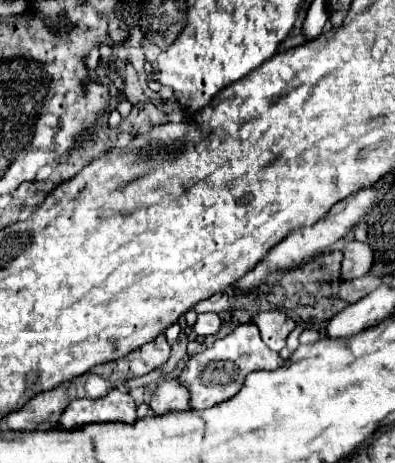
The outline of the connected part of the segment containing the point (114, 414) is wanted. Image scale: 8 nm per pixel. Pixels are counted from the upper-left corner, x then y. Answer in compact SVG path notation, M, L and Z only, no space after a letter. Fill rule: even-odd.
M111 390L105 398L99 400L73 400L61 414L59 428L75 430L95 422L133 424L135 420L135 400L131 398L131 394Z

